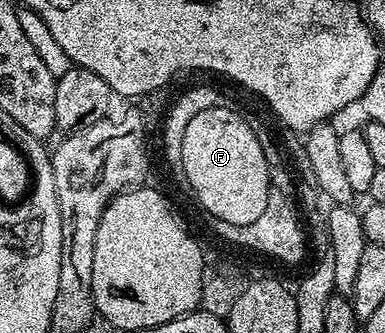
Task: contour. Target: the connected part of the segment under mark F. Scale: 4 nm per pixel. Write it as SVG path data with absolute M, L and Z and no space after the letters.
M209 109L191 119L182 139L182 179L187 180L195 200L215 220L252 224L261 218L271 193L271 179L257 142L256 125L236 109Z

